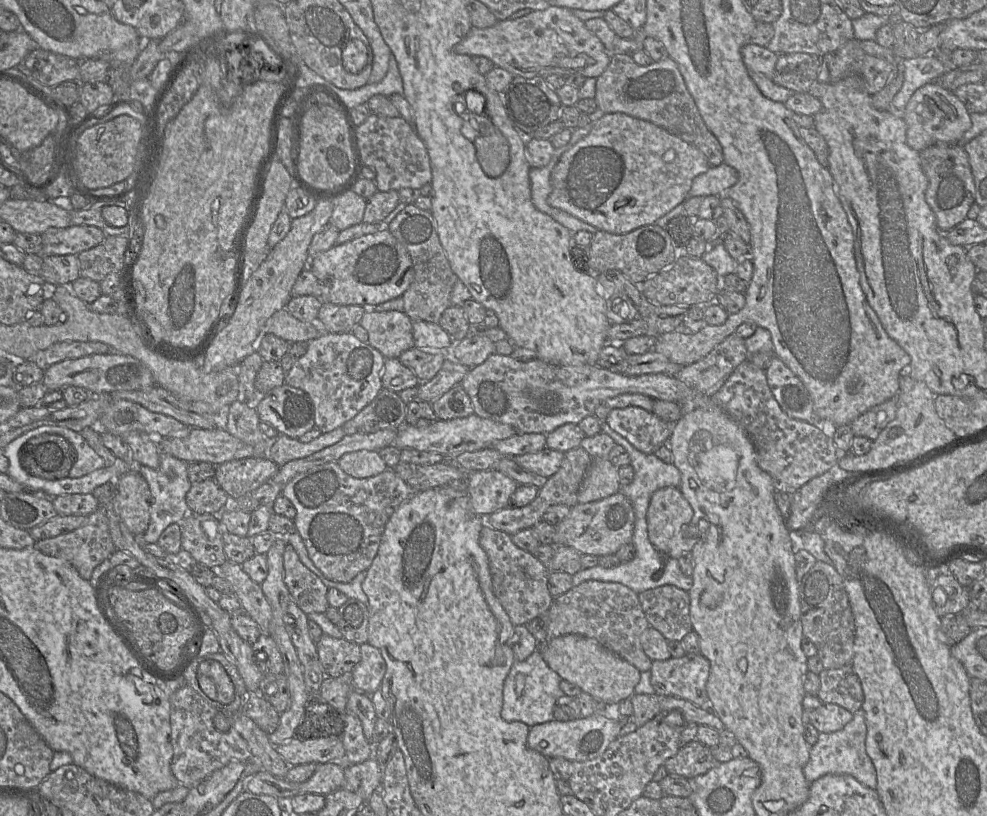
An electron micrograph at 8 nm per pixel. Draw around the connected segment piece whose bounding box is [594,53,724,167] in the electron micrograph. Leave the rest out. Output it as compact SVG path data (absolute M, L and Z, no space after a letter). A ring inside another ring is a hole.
M611 54L610 63L596 78L595 101L607 113L623 113L651 122L699 149L711 167L724 162L722 146L705 125L676 62L666 57L648 66L638 65L629 54Z

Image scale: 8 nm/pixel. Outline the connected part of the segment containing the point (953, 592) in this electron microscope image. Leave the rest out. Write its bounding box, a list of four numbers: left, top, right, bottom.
[931,574,970,617]

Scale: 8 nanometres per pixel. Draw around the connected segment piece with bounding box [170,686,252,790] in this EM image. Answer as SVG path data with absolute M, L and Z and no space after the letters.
M188 686L170 695L170 725L173 758L171 771L181 785L189 790L215 770L231 761L245 761L252 756L247 742L231 727L227 732L215 729L213 719L218 709L204 701Z

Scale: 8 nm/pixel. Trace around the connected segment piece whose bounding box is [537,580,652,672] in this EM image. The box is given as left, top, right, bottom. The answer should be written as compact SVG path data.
M586 580L554 597L547 614L547 636L544 641L538 642L537 649L540 652L556 637L578 634L596 640L602 647L628 661L639 671L650 672L652 660L645 654L640 643L641 634L650 624L638 595L629 587L618 582Z

